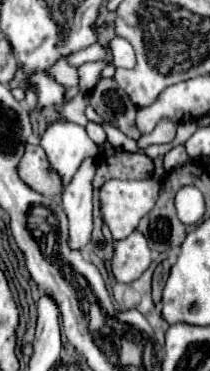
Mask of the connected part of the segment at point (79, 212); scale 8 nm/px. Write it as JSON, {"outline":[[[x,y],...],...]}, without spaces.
{"outline":[[[95,159],[83,161],[71,183],[67,185],[61,207],[69,219],[69,247],[81,251],[89,245],[93,229],[93,187],[91,179],[95,175]]]}

